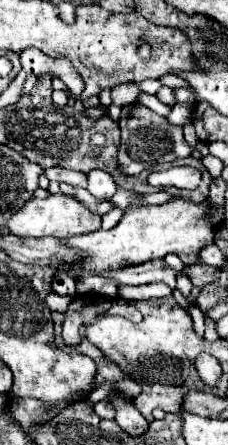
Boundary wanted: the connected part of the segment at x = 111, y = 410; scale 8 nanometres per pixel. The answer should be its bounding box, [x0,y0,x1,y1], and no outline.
[93,398,115,420]

